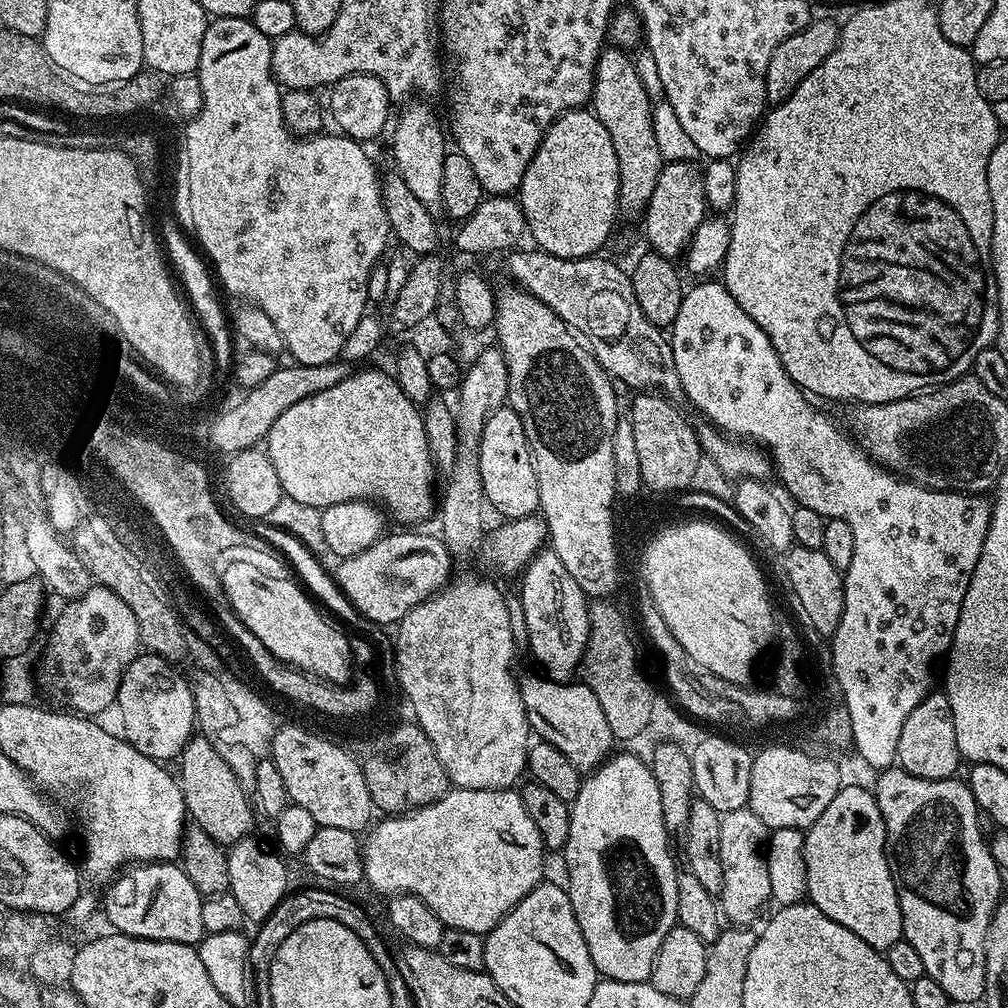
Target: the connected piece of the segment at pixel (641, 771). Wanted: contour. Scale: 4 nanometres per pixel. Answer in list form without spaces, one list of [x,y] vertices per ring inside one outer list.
[[[628,752],[613,754],[581,783],[578,798],[571,801],[570,807],[570,834],[562,849],[568,867],[566,887],[596,971],[618,982],[651,981],[658,946],[678,924],[678,867],[668,849],[670,837],[662,822],[662,798],[658,798],[658,782],[651,767]]]

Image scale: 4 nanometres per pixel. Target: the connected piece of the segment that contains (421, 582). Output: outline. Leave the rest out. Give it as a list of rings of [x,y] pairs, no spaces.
[[[424,530],[396,531],[400,532],[389,531],[362,554],[341,559],[340,569],[334,572],[336,583],[368,622],[395,625],[414,606],[432,599],[453,575],[453,553],[439,535],[427,536],[420,532]]]

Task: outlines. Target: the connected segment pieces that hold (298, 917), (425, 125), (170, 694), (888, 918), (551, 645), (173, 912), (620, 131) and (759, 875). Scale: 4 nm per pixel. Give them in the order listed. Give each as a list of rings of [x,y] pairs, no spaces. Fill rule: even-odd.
[[[318,886],[305,887],[304,890],[308,896],[301,896],[299,891],[296,890],[296,900],[288,899],[288,904],[278,902],[274,907],[273,912],[258,924],[255,929],[256,937],[251,937],[248,945],[248,967],[249,968],[269,968],[268,956],[272,955],[272,948],[278,948],[276,944],[280,943],[280,940],[286,942],[286,938],[290,938],[292,933],[292,924],[302,926],[306,922],[310,922],[308,916],[313,916],[315,920],[333,920],[334,922],[342,922],[342,926],[346,926],[350,930],[354,930],[354,934],[358,934],[358,938],[366,938],[365,944],[366,950],[370,950],[370,954],[374,954],[374,962],[378,962],[378,966],[382,966],[382,974],[386,974],[386,982],[391,986],[392,992],[400,992],[400,996],[404,996],[404,991],[410,987],[409,981],[406,979],[405,973],[402,971],[397,957],[394,952],[391,952],[390,944],[387,939],[383,942],[378,942],[379,936],[382,935],[381,929],[376,929],[376,924],[355,904],[352,900],[347,900],[344,896],[339,896],[339,891],[329,890],[327,887]],[[332,891],[332,892],[327,892]]]
[[[413,102],[404,106],[406,108],[401,112],[392,136],[392,154],[396,162],[394,166],[414,196],[427,206],[432,216],[438,218],[443,215],[442,171],[448,140],[431,108],[422,102]]]
[[[141,654],[126,670],[126,674],[120,683],[120,689],[116,695],[115,707],[120,708],[120,724],[122,735],[128,743],[132,744],[142,754],[146,754],[151,760],[168,762],[168,759],[179,757],[180,752],[187,746],[194,735],[196,723],[195,698],[192,685],[183,676],[175,672],[176,669],[167,660],[155,654]]]
[[[845,783],[838,794],[834,794],[834,802],[818,814],[818,818],[804,832],[804,853],[806,854],[806,886],[807,899],[826,918],[834,918],[838,926],[846,926],[846,930],[854,930],[862,942],[882,953],[887,953],[894,942],[902,939],[902,910],[900,895],[896,892],[896,883],[888,865],[888,839],[886,826],[882,818],[882,810],[878,810],[878,802],[871,791],[859,788],[856,784]]]
[[[551,548],[537,552],[520,579],[520,608],[530,650],[549,679],[567,683],[579,671],[588,645],[588,597]]]
[[[137,862],[125,867],[107,885],[102,910],[116,931],[143,940],[161,940],[179,944],[199,945],[206,933],[202,926],[205,897],[186,878],[183,867],[176,862]]]
[[[608,46],[601,51],[600,57],[596,62],[596,73],[592,83],[592,99],[590,101],[590,110],[606,126],[610,133],[610,142],[614,142],[614,154],[618,154],[618,194],[620,195],[619,211],[628,216],[639,217],[643,213],[647,204],[650,202],[650,196],[657,185],[658,176],[662,174],[665,160],[662,154],[658,154],[658,142],[654,139],[654,124],[652,122],[652,110],[654,101],[647,96],[646,89],[642,86],[642,81],[638,78],[638,72],[635,70],[634,59],[627,51],[621,50],[615,46]]]
[[[739,808],[733,812],[725,812],[721,815],[722,831],[718,838],[722,842],[722,890],[718,894],[718,903],[723,919],[732,926],[748,926],[753,922],[752,919],[759,914],[772,899],[770,894],[770,870],[766,870],[764,861],[765,849],[762,845],[767,841],[770,832],[765,828],[762,818],[754,814],[751,808]]]

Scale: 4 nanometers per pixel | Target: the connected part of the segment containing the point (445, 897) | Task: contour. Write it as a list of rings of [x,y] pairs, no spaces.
[[[453,787],[440,800],[427,804],[425,808],[389,815],[378,824],[367,833],[368,840],[366,836],[362,848],[366,884],[374,891],[381,892],[384,898],[402,892],[422,898],[422,902],[426,902],[426,906],[438,914],[445,928],[487,934],[509,910],[518,906],[522,898],[526,898],[526,894],[530,894],[530,890],[534,890],[545,879],[546,849],[538,834],[538,826],[534,826],[530,814],[526,814],[526,806],[522,806],[522,798],[516,790]]]

